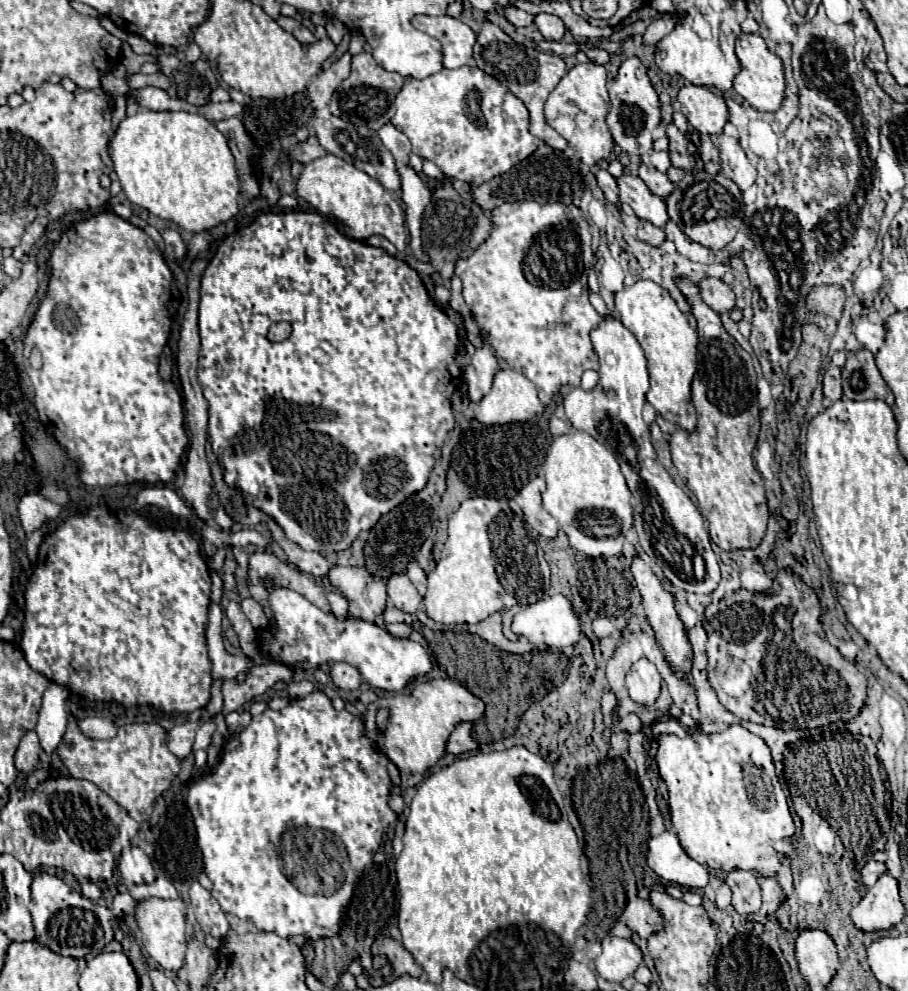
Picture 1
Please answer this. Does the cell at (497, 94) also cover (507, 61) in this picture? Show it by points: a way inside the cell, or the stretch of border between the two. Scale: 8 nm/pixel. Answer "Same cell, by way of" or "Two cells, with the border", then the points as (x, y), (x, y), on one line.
Two cells, with the border (477, 66), (482, 71), (488, 73), (489, 76), (495, 76), (498, 81), (501, 81), (501, 84), (508, 87), (509, 92), (514, 93), (524, 103)

